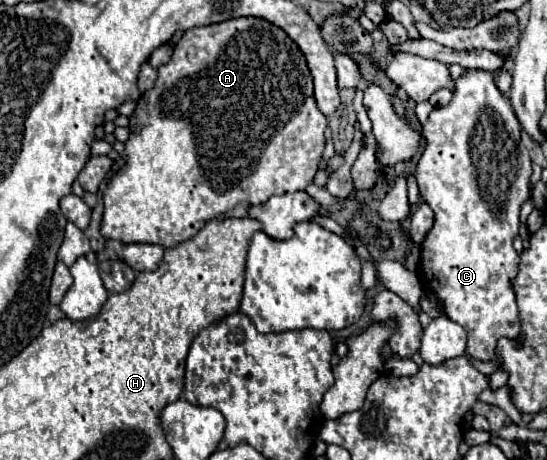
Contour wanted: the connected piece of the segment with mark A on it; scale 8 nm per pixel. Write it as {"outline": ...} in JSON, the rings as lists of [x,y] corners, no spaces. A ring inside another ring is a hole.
{"outline":[[[235,17],[213,25],[201,25],[185,31],[181,41],[175,45],[173,57],[167,65],[159,67],[159,77],[155,81],[155,87],[147,91],[139,103],[135,113],[131,115],[131,137],[125,143],[125,155],[127,165],[123,171],[119,171],[109,187],[103,193],[105,201],[105,213],[101,223],[101,233],[107,239],[119,239],[125,245],[127,243],[155,243],[161,247],[175,247],[191,237],[195,237],[205,223],[211,219],[223,219],[223,217],[245,217],[249,205],[265,203],[273,195],[285,195],[303,191],[309,181],[313,181],[317,173],[319,159],[325,149],[325,129],[327,129],[327,117],[319,111],[315,95],[313,95],[313,77],[307,67],[305,55],[301,53],[299,45],[277,25],[269,23],[261,17]]]}

